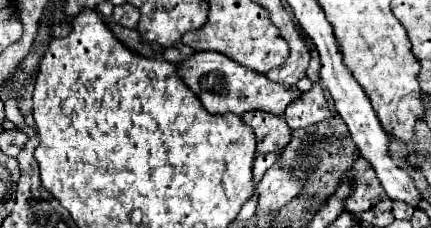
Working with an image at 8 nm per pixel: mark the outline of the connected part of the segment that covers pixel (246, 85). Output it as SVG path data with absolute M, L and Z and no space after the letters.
M194 52L188 60L176 64L178 74L182 76L184 84L188 88L192 88L194 94L198 94L202 106L210 112L210 114L226 114L226 112L234 112L234 114L244 114L250 110L262 110L262 112L270 112L270 114L284 114L284 108L294 102L300 92L296 88L286 88L280 84L270 82L264 74L252 72L236 62L232 62L228 56L224 54L216 54L216 52Z

